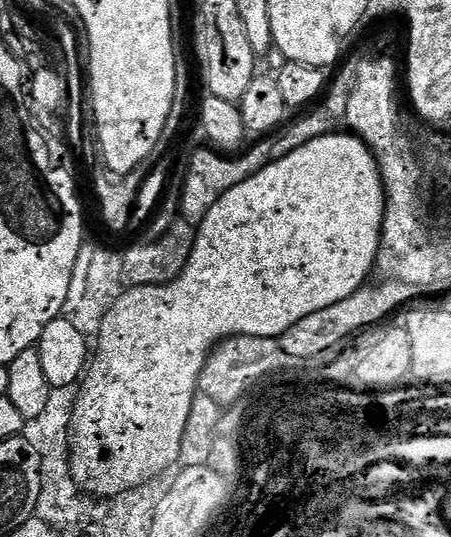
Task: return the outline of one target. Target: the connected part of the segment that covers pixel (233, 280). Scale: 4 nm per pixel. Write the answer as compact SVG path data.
M331 133L328 135L321 135L307 143L298 143L295 146L295 151L287 153L283 159L275 158L266 164L266 167L261 168L259 172L248 177L248 181L240 181L240 185L236 185L236 189L228 189L228 193L224 193L224 197L220 197L220 201L216 201L216 205L212 205L212 209L204 217L204 221L197 228L194 235L194 248L192 249L192 257L188 257L188 265L184 265L184 269L174 278L170 283L165 283L159 287L133 287L131 291L125 291L124 294L116 301L116 305L112 305L112 309L108 309L108 313L104 317L104 321L100 325L100 329L96 332L96 339L98 339L98 347L93 348L92 358L89 360L88 366L84 372L84 378L80 383L80 390L78 393L78 404L74 410L72 417L72 425L70 426L70 450L68 458L70 460L70 472L76 481L76 485L80 491L85 491L88 495L93 495L95 499L107 500L112 499L115 495L120 493L127 493L128 490L136 489L137 486L142 486L145 483L161 480L161 475L169 469L173 463L179 462L182 454L182 438L184 437L184 425L188 425L188 413L192 410L192 401L196 392L199 390L199 383L201 381L201 371L205 367L205 363L210 358L211 351L222 342L223 339L231 339L237 335L247 335L248 337L256 337L257 339L278 339L288 329L292 329L292 325L296 325L300 321L304 321L304 317L308 317L312 313L320 313L320 309L328 309L332 305L344 302L348 297L352 297L352 293L356 293L361 287L367 286L370 275L370 270L374 267L374 262L378 259L378 246L383 246L384 243L384 226L382 222L386 219L386 207L388 208L388 200L386 198L386 189L382 186L382 174L378 171L378 160L374 158L374 152L362 139L358 138L353 133Z

